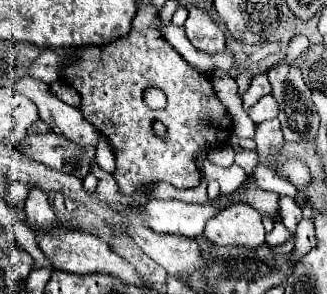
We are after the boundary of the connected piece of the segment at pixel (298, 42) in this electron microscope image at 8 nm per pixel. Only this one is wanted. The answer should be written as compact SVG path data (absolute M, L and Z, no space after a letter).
M298 35L291 40L288 54L285 57L284 61L287 64L292 63L295 59L299 58L299 55L307 50L309 46L309 41L305 36Z

